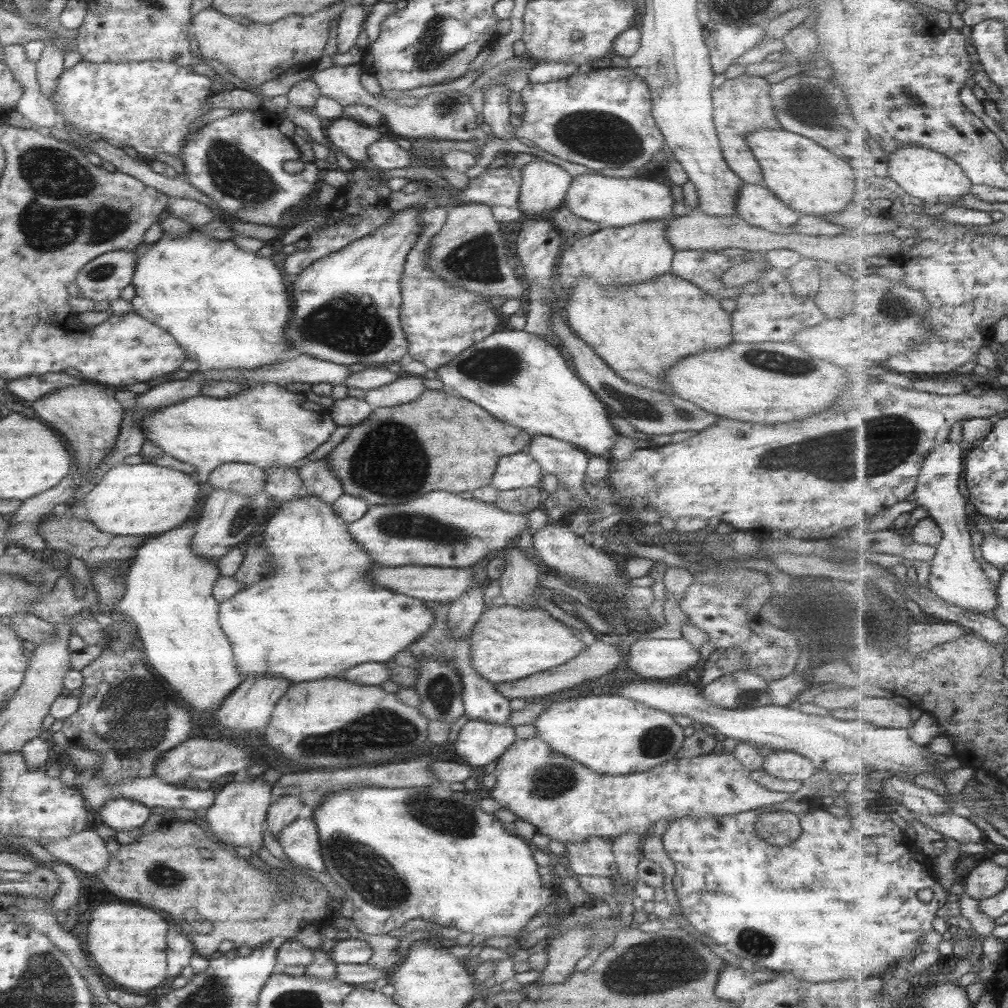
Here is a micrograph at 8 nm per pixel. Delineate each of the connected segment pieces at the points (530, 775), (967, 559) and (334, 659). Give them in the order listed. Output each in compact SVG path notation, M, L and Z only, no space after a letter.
M530 736L515 739L513 744L499 755L491 773L495 776L495 784L490 789L490 798L499 804L499 808L509 810L519 820L531 824L535 833L564 845L567 842L583 842L586 838L593 837L611 841L624 832L634 832L644 837L650 832L651 826L659 820L671 822L683 817L731 816L746 810L771 808L772 805L790 798L789 793L773 792L759 786L748 777L744 768L728 752L673 758L640 773L609 776L597 774L582 764L553 752L539 737Z
M947 442L941 447L937 447L933 454L925 459L924 466L921 468L920 479L914 494L916 506L924 508L928 516L937 522L939 528L944 532L943 540L939 543L934 557L929 561L930 576L927 584L935 584L939 588L939 594L943 594L942 600L948 605L955 605L977 614L984 614L993 617L995 609L998 608L998 594L995 584L987 578L981 562L975 558L973 552L973 542L971 542L971 532L969 532L969 515L967 515L967 502L965 496L959 490L959 482L965 470L963 464L963 455L966 444L955 442Z
M311 494L302 495L301 498L294 498L293 501L278 507L277 512L269 518L267 526L263 528L259 545L270 556L268 558L269 574L261 582L257 582L257 584L253 584L243 591L237 592L231 598L218 603L219 628L231 645L234 665L239 669L244 679L256 677L258 674L263 673L286 678L286 681L289 681L290 684L337 678L340 672L352 666L363 663L383 663L389 658L393 658L394 654L397 654L400 650L408 649L411 644L414 644L434 623L434 612L431 612L422 601L401 594L393 594L393 592L371 583L369 571L374 566L373 559L365 551L362 551L357 543L354 543L353 538L347 532L347 525L333 513L331 505L321 502L319 498L315 498Z

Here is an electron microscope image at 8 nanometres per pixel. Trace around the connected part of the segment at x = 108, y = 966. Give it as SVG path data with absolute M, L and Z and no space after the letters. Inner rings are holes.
M99 904L89 912L87 956L113 982L123 988L150 993L167 979L165 933L168 920L136 904Z

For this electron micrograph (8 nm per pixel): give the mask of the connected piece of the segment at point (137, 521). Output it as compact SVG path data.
M144 461L133 466L120 463L115 468L109 468L101 480L85 496L81 496L70 513L97 526L101 532L117 537L157 535L187 520L199 497L198 492L199 486L192 475Z

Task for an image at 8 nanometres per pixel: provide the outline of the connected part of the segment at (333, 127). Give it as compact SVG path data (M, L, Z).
M345 115L325 123L329 145L354 164L366 163L367 147L382 135L382 131L379 128L358 125L353 118L349 119Z

